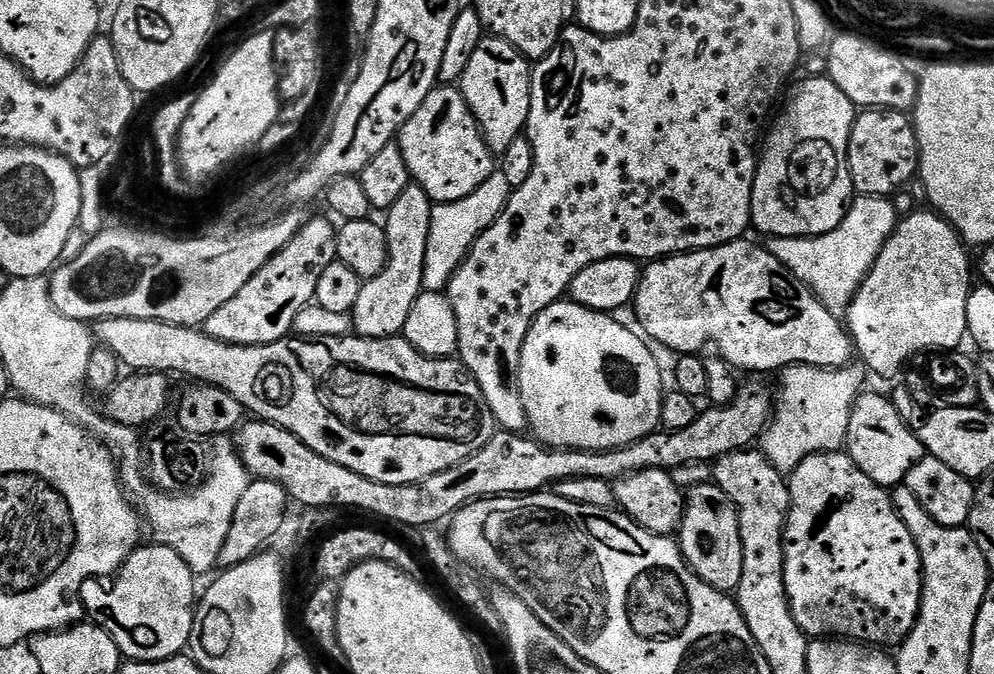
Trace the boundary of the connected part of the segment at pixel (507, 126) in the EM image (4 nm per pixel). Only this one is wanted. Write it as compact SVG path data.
M489 35L474 50L466 65L466 74L458 82L460 93L466 98L478 126L482 130L488 149L503 154L514 138L525 135L530 114L532 69L528 57L501 36Z

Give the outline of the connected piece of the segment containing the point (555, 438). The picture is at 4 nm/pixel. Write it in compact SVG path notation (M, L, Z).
M568 298L552 304L534 318L534 322L526 334L526 342L522 346L522 354L520 355L520 397L528 415L528 428L531 435L539 443L549 448L577 448L578 450L590 450L591 452L609 452L627 444L636 444L661 427L660 415L662 414L662 402L664 401L666 385L664 385L664 376L660 373L660 364L656 361L655 354L647 348L649 345L646 343L645 337L640 334L635 336L626 325L619 324L616 319L615 315L606 312L595 312L582 307L580 304L572 303L571 299Z

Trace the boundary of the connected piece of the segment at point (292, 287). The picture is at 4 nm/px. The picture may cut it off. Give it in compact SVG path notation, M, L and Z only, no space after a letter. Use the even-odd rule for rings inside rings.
M310 218L294 238L290 238L290 246L283 248L222 310L214 310L210 318L202 326L214 338L225 340L228 344L245 344L258 346L285 339L295 329L298 314L306 305L313 303L318 290L318 278L326 271L326 266L337 263L336 241L337 225L331 219L316 220Z

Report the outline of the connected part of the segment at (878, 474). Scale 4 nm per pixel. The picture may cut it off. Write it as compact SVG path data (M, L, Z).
M865 390L856 397L850 414L846 451L858 470L885 490L903 485L906 474L926 455L922 442L891 399L871 390Z

